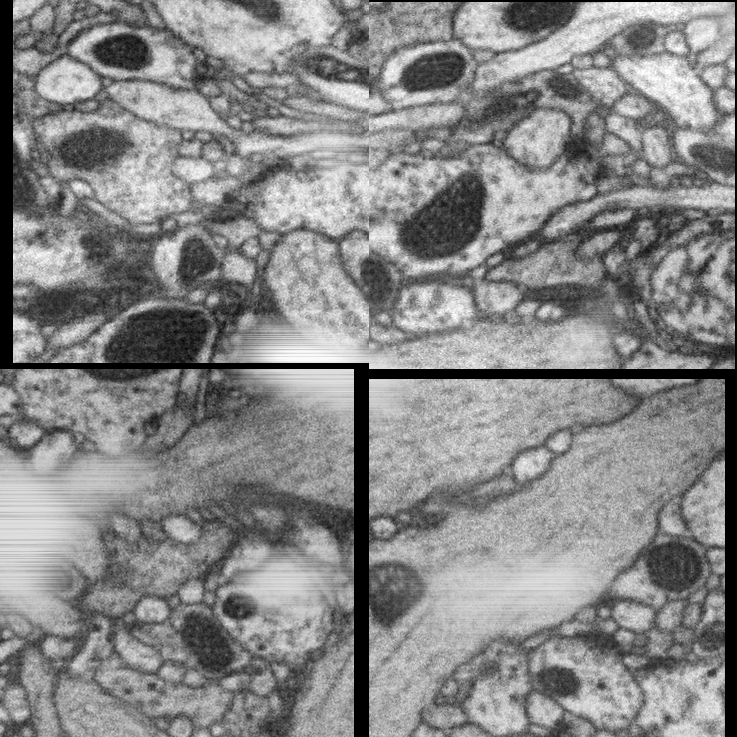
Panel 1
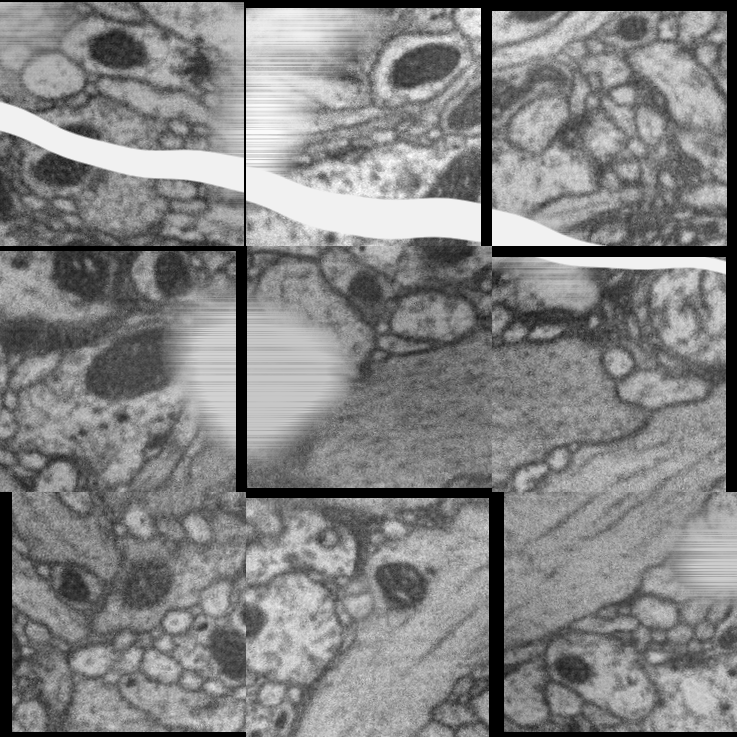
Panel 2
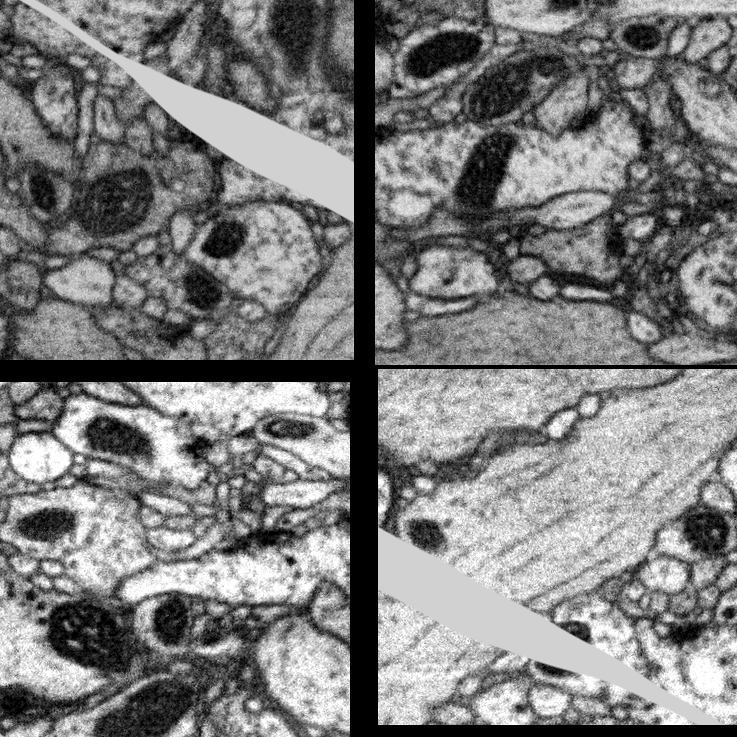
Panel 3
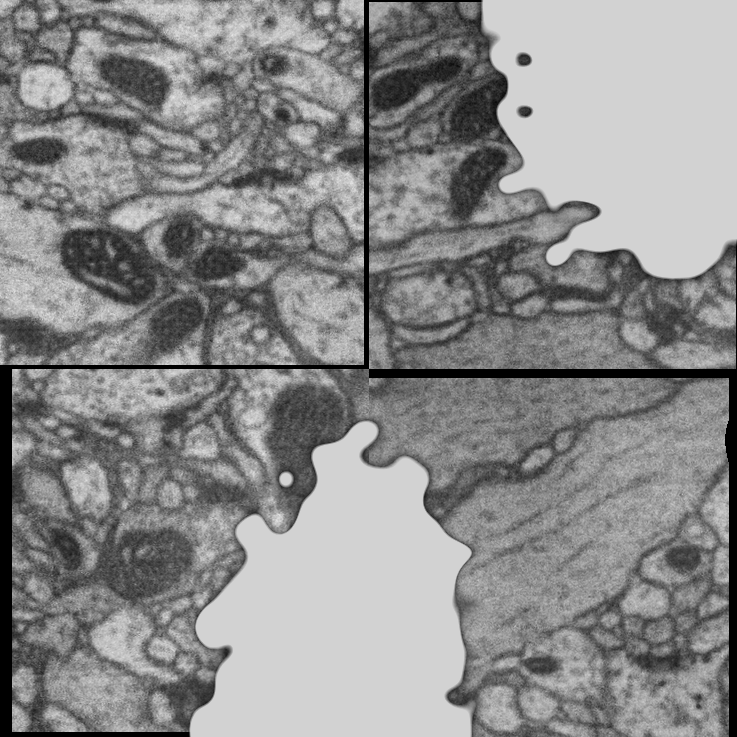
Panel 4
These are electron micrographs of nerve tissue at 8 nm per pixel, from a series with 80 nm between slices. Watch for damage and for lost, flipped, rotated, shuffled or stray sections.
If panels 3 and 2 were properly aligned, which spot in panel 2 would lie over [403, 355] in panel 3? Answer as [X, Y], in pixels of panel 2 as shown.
[381, 390]

